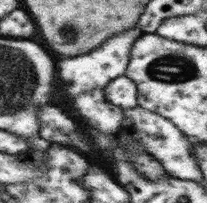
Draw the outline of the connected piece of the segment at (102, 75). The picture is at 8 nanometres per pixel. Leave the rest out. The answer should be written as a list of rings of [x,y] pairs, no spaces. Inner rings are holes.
[[[133,28],[133,30],[125,30],[121,34],[115,34],[111,36],[109,40],[105,40],[105,44],[101,44],[97,50],[91,50],[83,56],[77,56],[77,58],[65,58],[65,60],[59,60],[57,64],[58,83],[65,90],[68,98],[72,101],[85,94],[85,92],[93,92],[95,88],[104,89],[111,80],[125,75],[125,70],[129,65],[131,54],[131,46],[133,42],[143,35],[144,32],[139,28]]]

